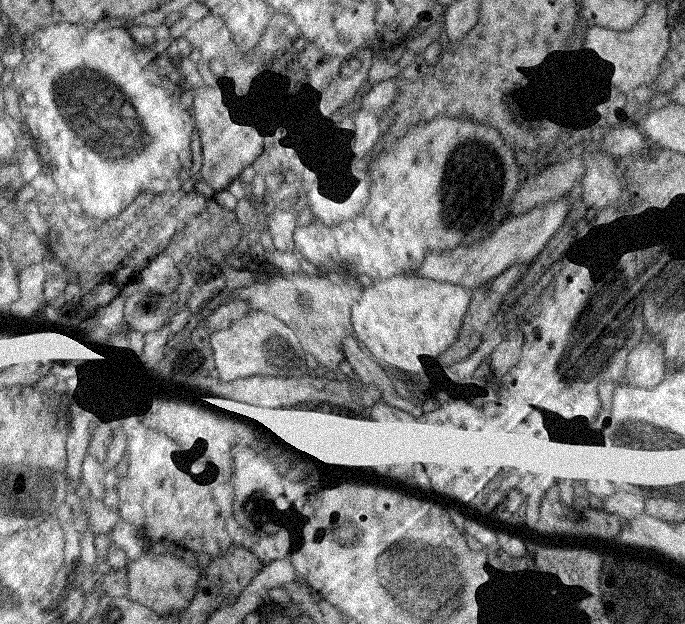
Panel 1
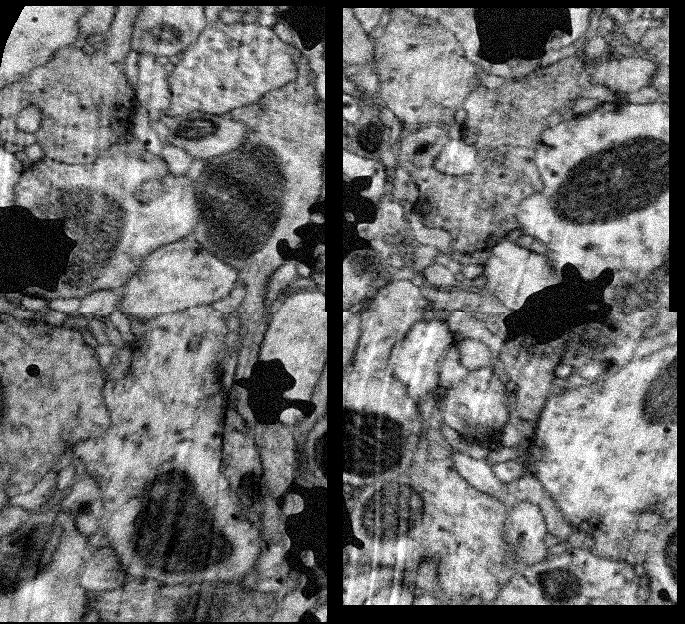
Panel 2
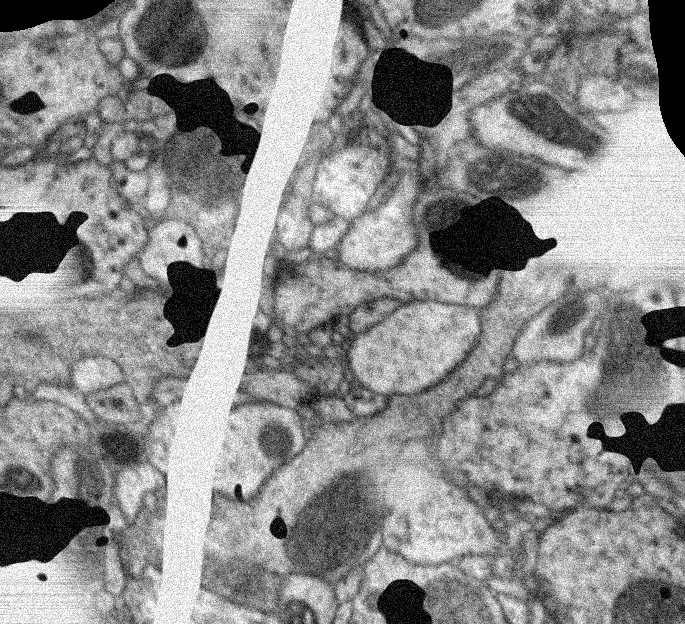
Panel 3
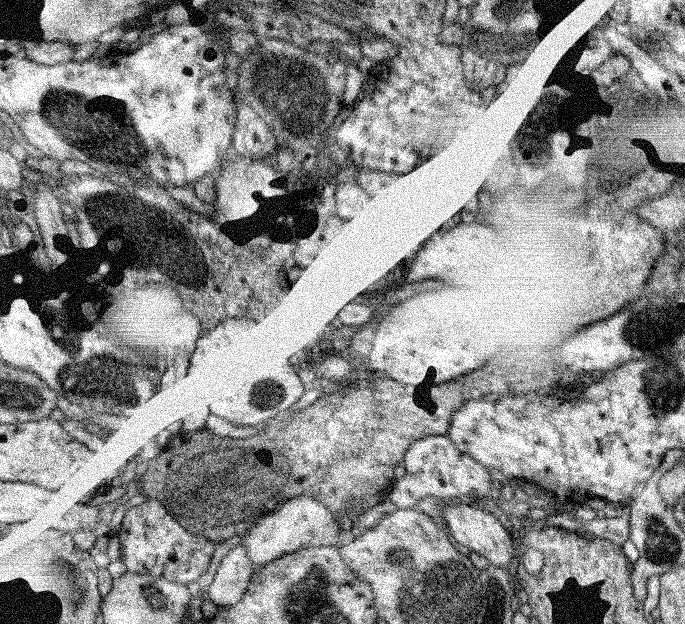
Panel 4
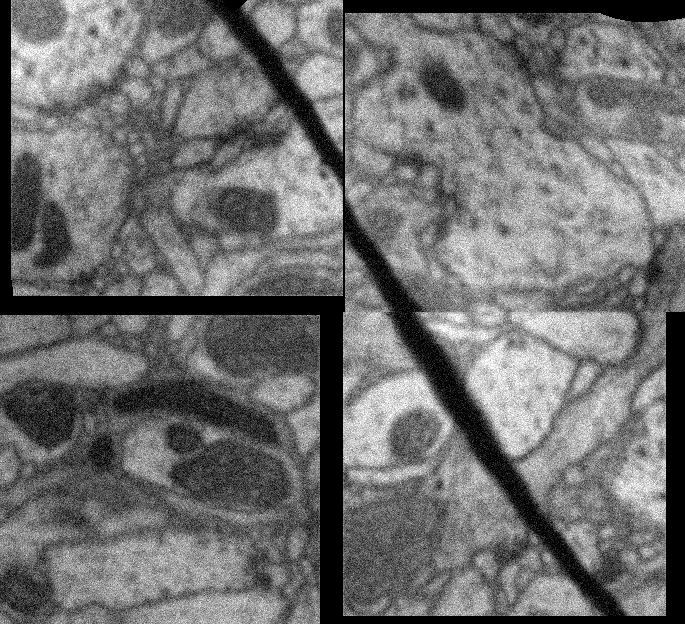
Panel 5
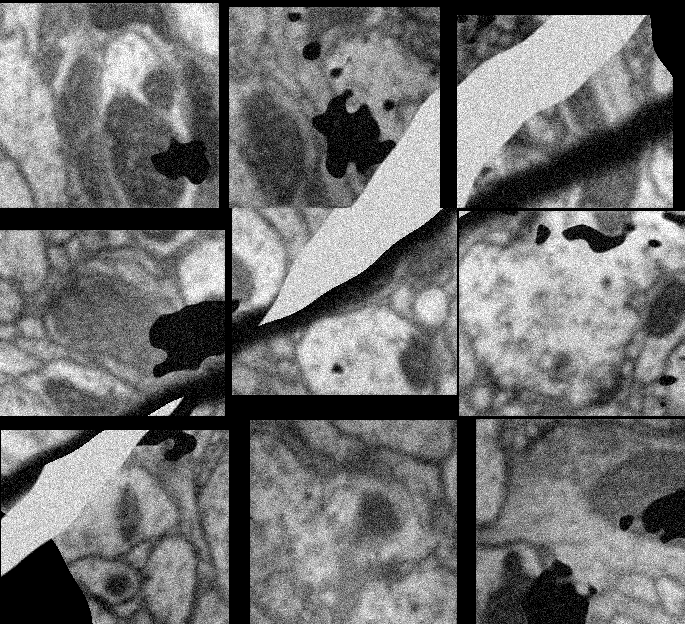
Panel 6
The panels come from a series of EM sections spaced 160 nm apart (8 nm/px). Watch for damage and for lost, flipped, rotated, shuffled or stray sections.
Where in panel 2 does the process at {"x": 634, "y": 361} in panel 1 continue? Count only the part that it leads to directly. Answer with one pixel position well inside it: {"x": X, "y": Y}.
{"x": 100, "y": 573}

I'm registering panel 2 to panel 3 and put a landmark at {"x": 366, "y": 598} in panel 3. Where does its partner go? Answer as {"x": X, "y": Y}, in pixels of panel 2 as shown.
{"x": 149, "y": 196}

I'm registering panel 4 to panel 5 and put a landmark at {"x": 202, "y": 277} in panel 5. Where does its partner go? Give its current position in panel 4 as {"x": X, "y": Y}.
{"x": 64, "y": 171}

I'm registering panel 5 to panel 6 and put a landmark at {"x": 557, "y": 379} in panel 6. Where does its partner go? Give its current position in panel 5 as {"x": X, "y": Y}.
{"x": 631, "y": 230}

